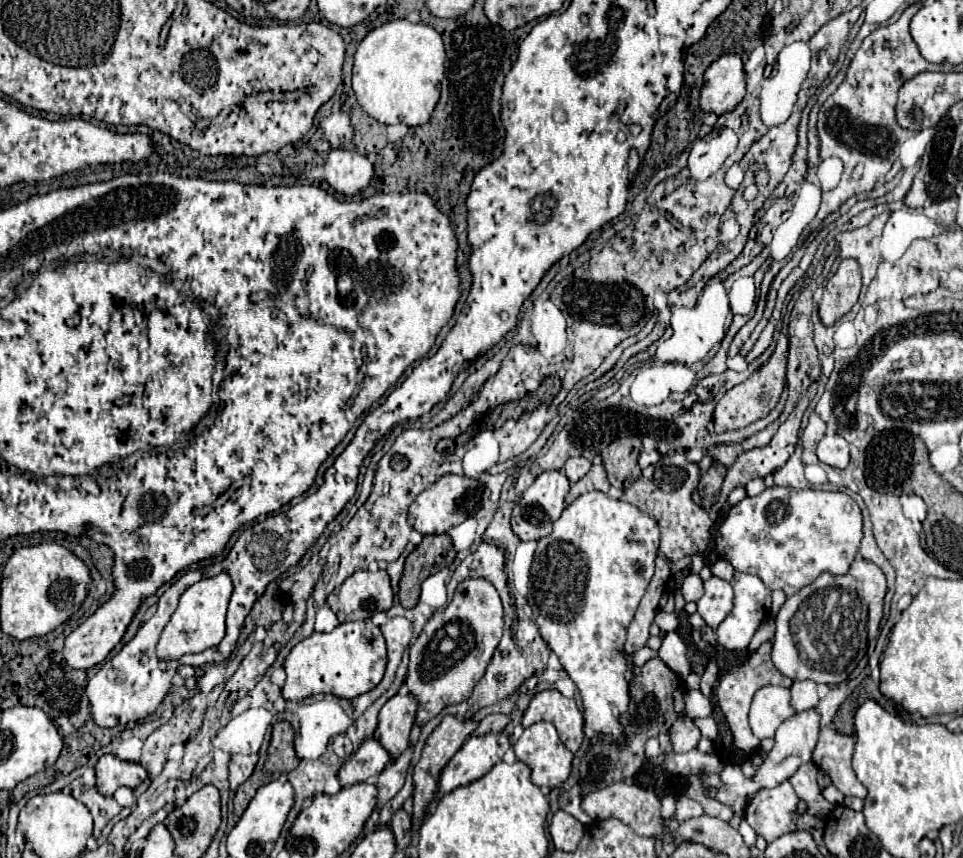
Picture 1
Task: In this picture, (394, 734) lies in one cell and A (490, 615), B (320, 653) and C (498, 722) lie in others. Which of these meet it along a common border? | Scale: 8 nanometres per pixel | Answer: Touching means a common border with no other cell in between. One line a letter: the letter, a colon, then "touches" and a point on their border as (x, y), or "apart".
A: touches (415, 702)
B: apart
C: apart

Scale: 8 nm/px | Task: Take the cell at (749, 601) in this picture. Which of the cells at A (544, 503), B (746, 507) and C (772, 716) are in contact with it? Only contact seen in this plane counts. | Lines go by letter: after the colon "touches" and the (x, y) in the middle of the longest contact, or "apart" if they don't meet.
A: apart
B: touches (755, 575)
C: apart

